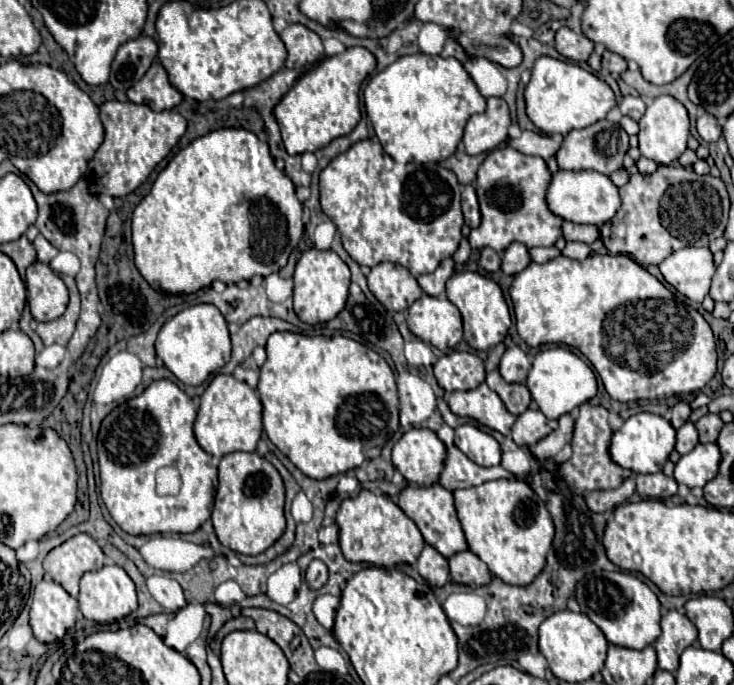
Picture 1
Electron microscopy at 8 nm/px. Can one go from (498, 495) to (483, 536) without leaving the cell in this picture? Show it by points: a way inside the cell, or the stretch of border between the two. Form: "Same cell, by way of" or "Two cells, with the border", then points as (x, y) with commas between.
Same cell, by way of (480, 536)

